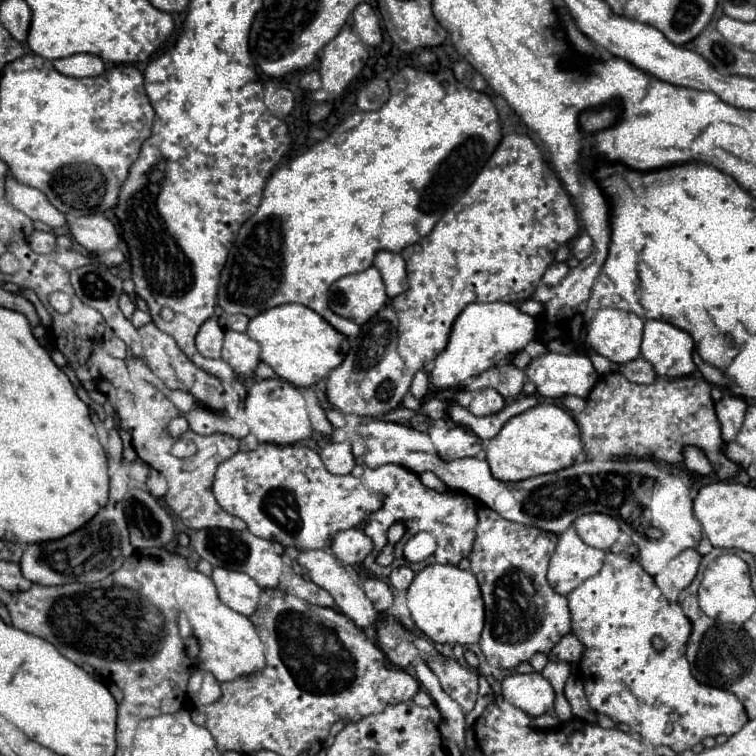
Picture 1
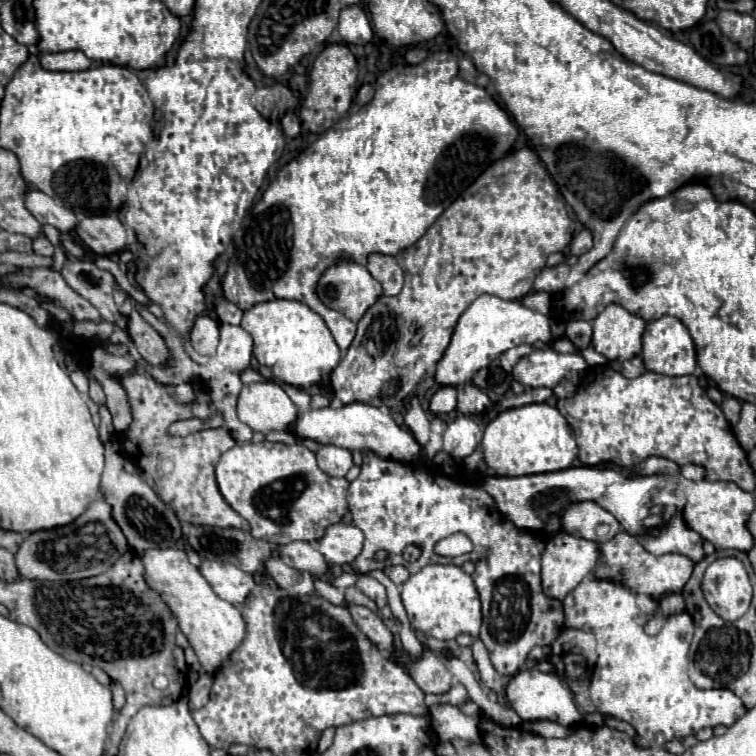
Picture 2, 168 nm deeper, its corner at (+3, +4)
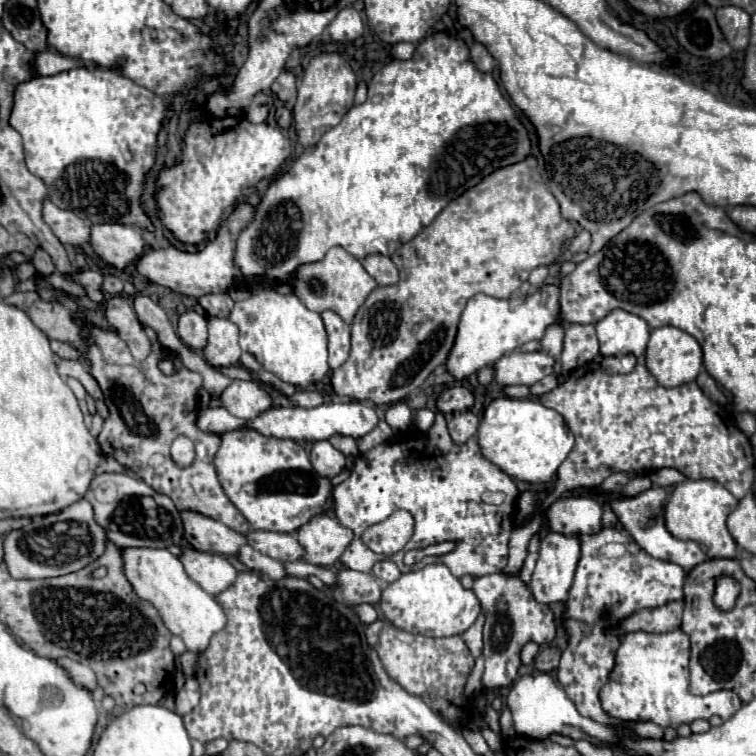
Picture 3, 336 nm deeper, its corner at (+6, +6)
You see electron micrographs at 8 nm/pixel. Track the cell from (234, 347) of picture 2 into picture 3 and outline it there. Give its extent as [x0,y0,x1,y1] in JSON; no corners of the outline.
[203,317,241,365]

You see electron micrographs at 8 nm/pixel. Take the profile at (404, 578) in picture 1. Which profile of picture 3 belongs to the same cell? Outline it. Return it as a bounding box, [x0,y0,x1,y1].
[371,559,401,583]

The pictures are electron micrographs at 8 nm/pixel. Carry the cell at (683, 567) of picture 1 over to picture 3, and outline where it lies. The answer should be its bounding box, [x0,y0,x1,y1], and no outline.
[557,505,685,739]

